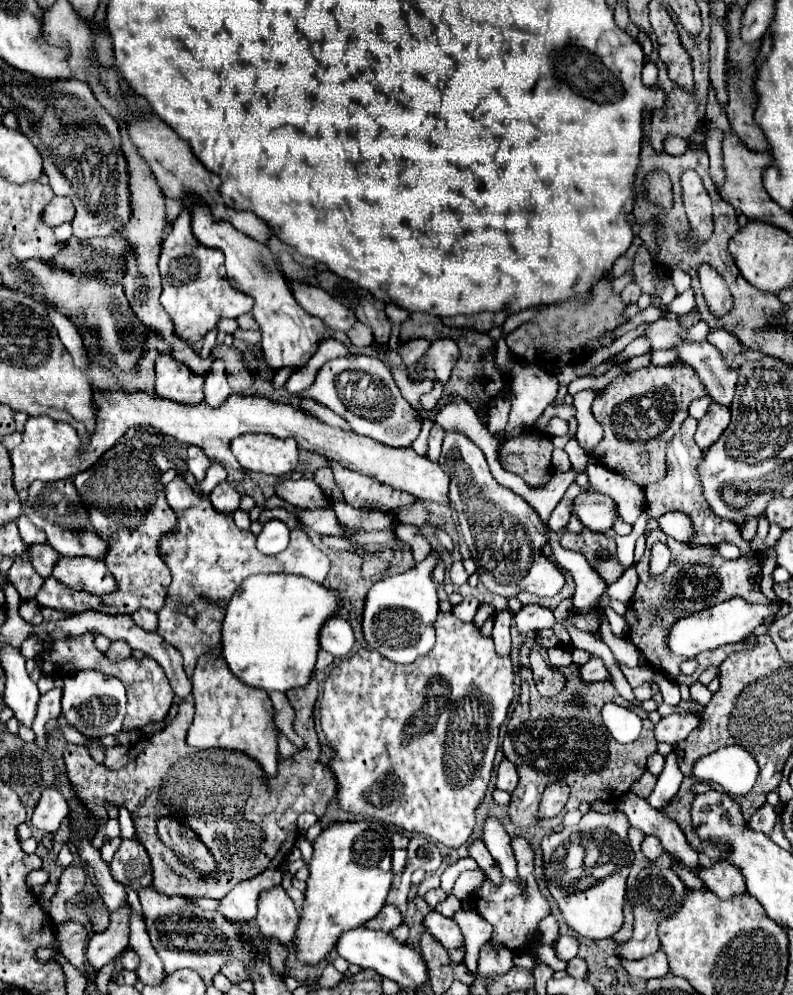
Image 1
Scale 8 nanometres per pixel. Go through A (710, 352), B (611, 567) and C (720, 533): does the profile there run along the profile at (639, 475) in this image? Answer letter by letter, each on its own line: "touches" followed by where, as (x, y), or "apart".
A: touches (697, 374)
B: apart
C: touches (665, 461)

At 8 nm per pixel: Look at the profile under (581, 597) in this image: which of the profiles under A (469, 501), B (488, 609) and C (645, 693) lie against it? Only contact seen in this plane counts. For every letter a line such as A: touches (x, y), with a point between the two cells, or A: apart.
A: touches (561, 568)
B: apart
C: apart

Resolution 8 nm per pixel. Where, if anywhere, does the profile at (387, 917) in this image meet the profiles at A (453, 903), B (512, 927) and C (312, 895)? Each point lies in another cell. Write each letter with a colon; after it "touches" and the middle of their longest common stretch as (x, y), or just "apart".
A: apart
B: apart
C: touches (376, 915)

